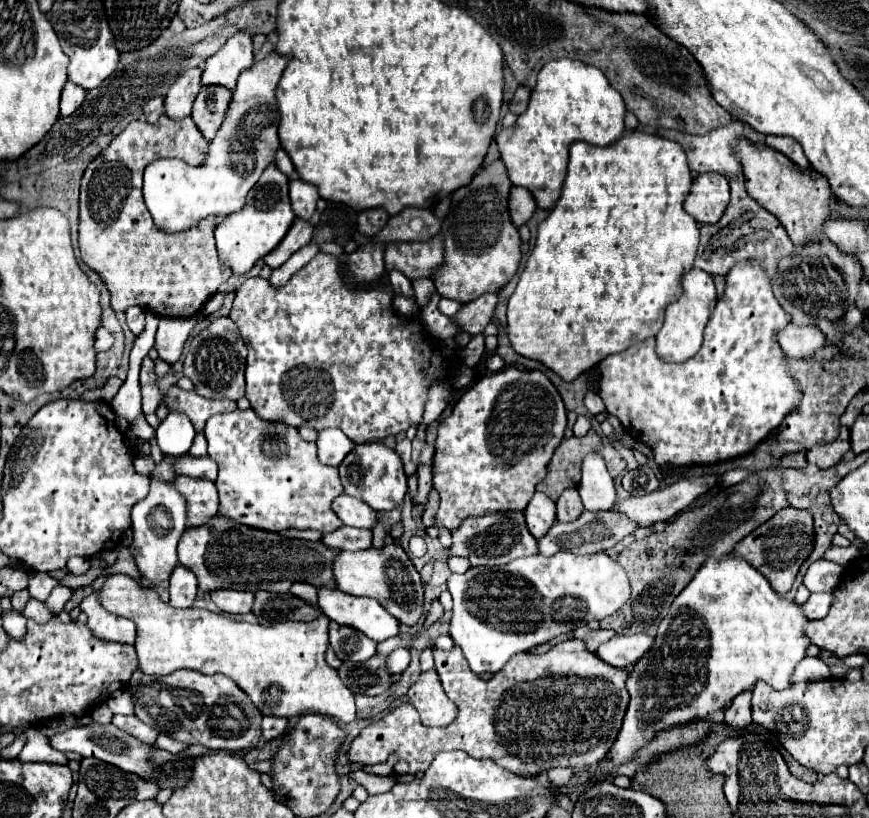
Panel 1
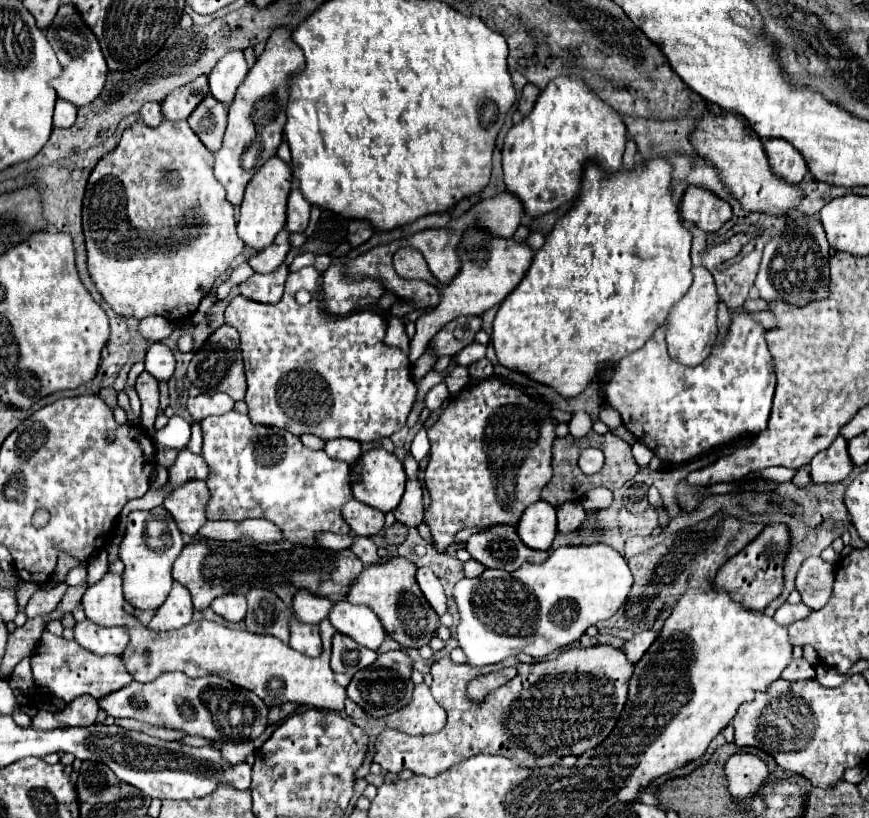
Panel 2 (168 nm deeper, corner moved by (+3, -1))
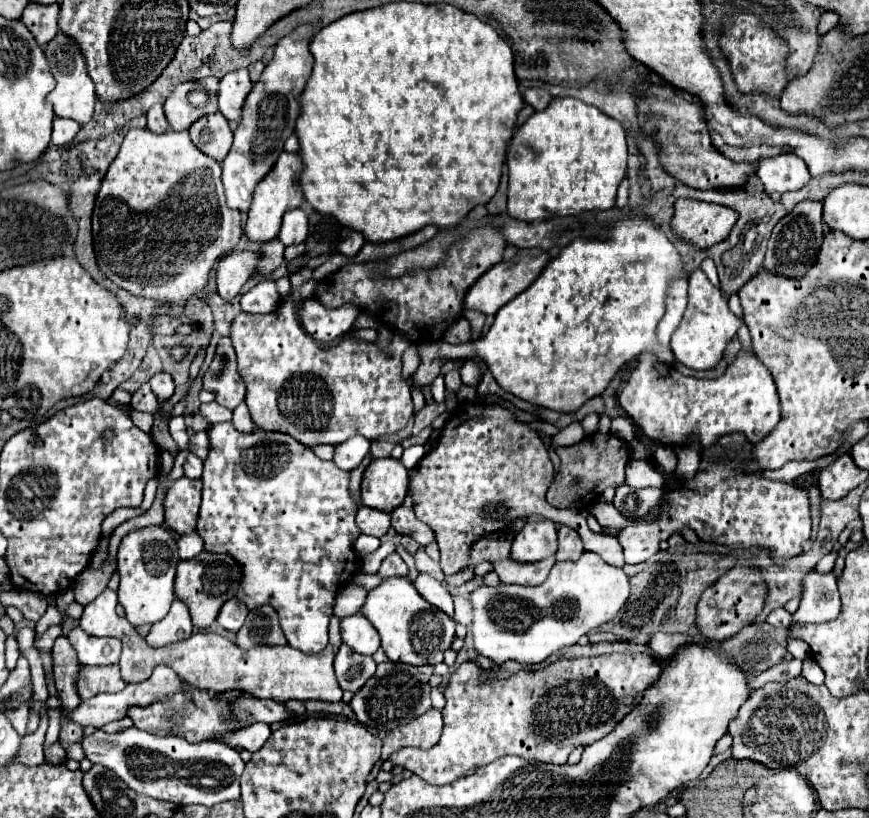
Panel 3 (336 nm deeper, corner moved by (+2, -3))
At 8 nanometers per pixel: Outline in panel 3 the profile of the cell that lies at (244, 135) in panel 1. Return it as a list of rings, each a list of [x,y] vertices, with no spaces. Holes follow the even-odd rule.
[[[309,24],[297,26],[291,34],[281,38],[275,46],[275,54],[271,62],[265,66],[259,80],[253,84],[251,92],[245,98],[241,122],[235,128],[235,140],[227,154],[227,158],[221,162],[223,168],[223,186],[227,196],[227,206],[247,212],[253,198],[255,184],[273,168],[279,154],[283,152],[283,142],[287,136],[295,132],[295,120],[299,116],[299,104],[297,94],[303,90],[305,82],[311,76],[313,58],[309,56],[309,40],[311,34],[315,34],[315,28]]]

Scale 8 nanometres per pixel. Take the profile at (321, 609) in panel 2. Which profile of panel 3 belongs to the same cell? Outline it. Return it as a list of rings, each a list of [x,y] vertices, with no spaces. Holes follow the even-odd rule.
[[[349,584],[347,588],[343,588],[343,592],[335,598],[335,606],[333,606],[333,614],[341,620],[345,616],[357,614],[365,602],[367,590],[361,590],[359,586]]]

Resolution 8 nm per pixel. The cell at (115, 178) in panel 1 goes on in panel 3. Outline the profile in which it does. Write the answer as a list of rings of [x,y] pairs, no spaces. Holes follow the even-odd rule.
[[[131,128],[125,134],[119,154],[101,182],[93,208],[95,256],[101,272],[111,282],[133,296],[159,302],[157,316],[181,316],[185,304],[207,288],[215,264],[237,248],[241,236],[241,214],[225,202],[221,164],[197,150],[187,130],[155,134],[147,128]]]

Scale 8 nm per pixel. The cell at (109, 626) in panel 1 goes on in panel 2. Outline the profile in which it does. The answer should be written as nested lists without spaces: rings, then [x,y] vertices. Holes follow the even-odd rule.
[[[84,620],[74,626],[74,640],[96,656],[120,656],[128,646],[128,632],[124,628],[96,628],[90,620]]]

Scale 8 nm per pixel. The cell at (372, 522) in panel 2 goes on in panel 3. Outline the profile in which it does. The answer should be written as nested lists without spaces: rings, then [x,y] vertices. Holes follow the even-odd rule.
[[[361,506],[359,512],[357,512],[357,526],[365,534],[371,534],[371,536],[381,538],[391,528],[391,516],[387,512]]]

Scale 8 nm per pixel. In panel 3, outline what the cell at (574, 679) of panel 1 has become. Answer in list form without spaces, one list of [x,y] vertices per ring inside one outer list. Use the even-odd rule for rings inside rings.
[[[631,652],[563,658],[539,670],[521,670],[505,680],[473,662],[463,662],[443,688],[445,726],[441,740],[431,750],[401,748],[389,756],[389,762],[411,770],[429,784],[455,782],[507,754],[565,764],[573,748],[601,740],[631,712],[633,704],[625,704],[625,694],[635,692],[635,700],[641,700],[643,690],[659,674],[661,666],[649,654]]]

